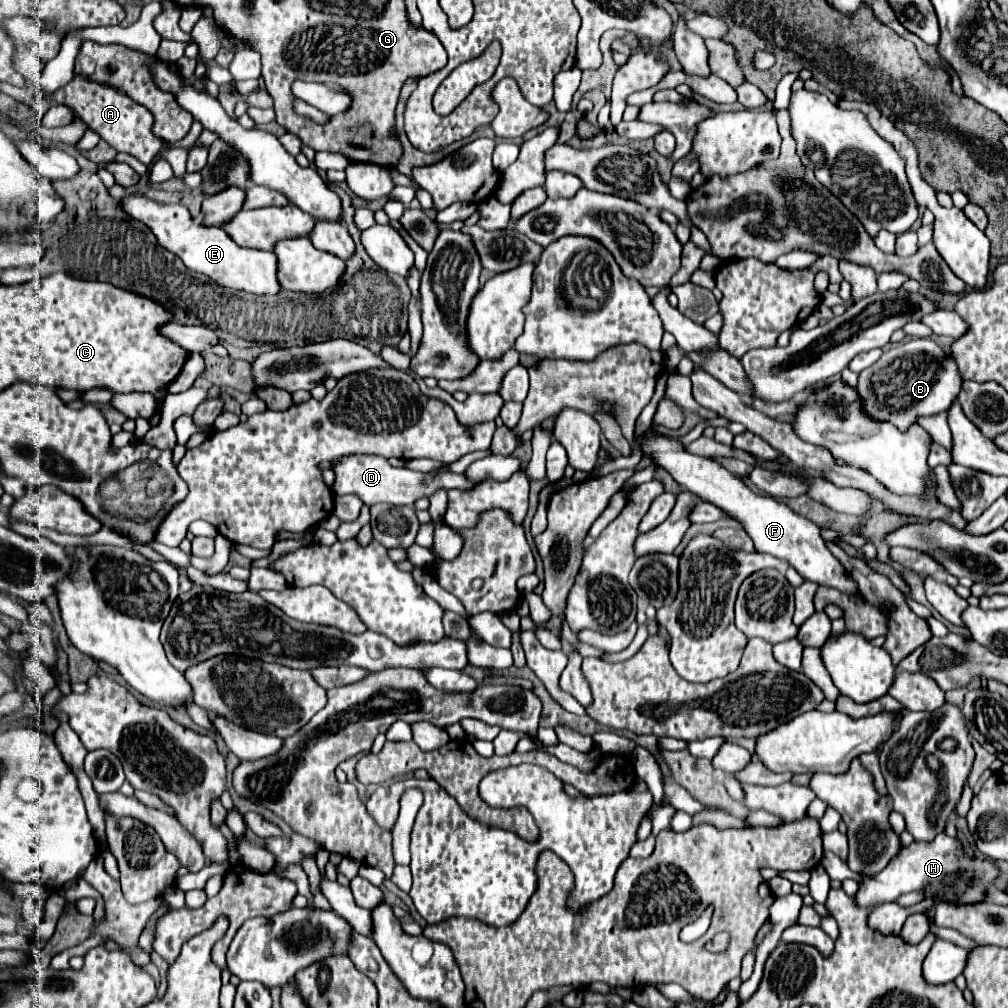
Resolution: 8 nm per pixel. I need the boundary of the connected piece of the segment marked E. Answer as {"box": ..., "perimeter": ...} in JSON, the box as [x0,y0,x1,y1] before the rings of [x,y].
{"box":[121,191,279,295],"perimeter":[[[135,191],[127,197],[123,197],[121,207],[125,209],[125,213],[129,217],[145,223],[157,237],[159,245],[163,249],[175,253],[187,265],[187,269],[211,277],[221,287],[243,289],[243,291],[255,293],[255,295],[277,293],[279,281],[277,281],[275,253],[239,247],[227,237],[227,233],[221,227],[207,227],[203,223],[195,223],[191,219],[191,213],[187,207],[157,203],[149,197],[145,197],[141,191]]]}

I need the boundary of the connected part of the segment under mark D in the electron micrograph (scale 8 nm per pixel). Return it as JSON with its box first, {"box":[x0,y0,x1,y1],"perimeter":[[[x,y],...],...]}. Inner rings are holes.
{"box":[333,455,475,505],"perimeter":[[[351,455],[333,461],[333,471],[337,475],[337,481],[333,485],[333,491],[337,497],[355,493],[365,505],[375,505],[375,503],[389,503],[389,505],[413,505],[421,497],[431,497],[435,491],[467,491],[473,489],[475,483],[467,479],[463,473],[451,473],[451,471],[441,471],[441,473],[421,473],[413,469],[397,469],[387,463],[385,457],[373,457],[373,455]]]}

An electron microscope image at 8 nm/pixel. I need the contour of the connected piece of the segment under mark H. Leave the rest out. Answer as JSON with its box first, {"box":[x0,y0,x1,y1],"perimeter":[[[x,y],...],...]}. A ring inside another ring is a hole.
{"box":[855,833,1001,909],"perimeter":[[[939,833],[933,841],[917,841],[905,847],[877,877],[863,877],[863,885],[855,895],[857,905],[871,909],[879,903],[895,901],[903,893],[923,891],[923,899],[933,899],[935,903],[951,901],[955,905],[973,905],[987,899],[989,887],[1001,875],[993,861],[977,859],[969,855],[957,837],[947,837]]]}

